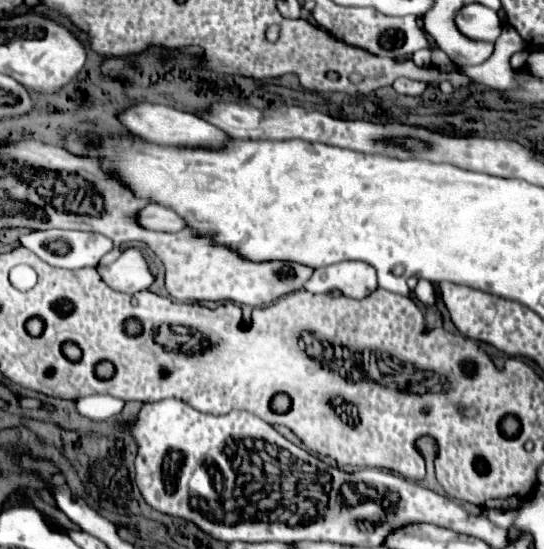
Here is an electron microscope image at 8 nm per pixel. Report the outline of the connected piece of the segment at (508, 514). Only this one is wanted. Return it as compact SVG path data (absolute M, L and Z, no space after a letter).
M491 508L489 510L489 518L497 524L497 526L503 526L503 528L511 528L511 524L513 524L513 520L515 520L515 510L495 510L495 508Z

